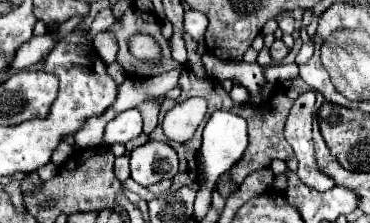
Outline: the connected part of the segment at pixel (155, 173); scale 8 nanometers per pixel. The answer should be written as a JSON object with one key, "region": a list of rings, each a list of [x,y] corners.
{"region":[[[146,142],[130,154],[132,180],[150,186],[160,180],[172,180],[178,174],[178,156],[166,142]]]}

